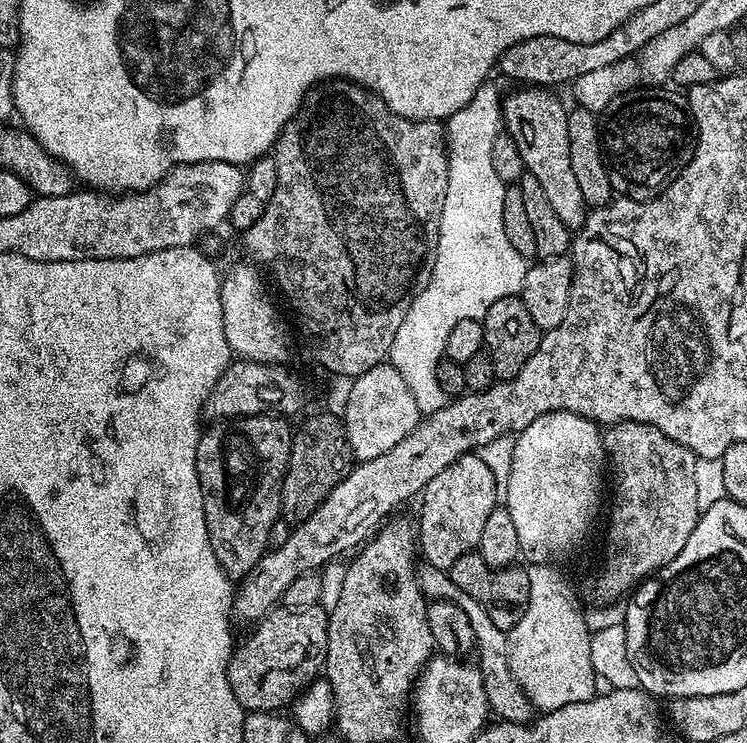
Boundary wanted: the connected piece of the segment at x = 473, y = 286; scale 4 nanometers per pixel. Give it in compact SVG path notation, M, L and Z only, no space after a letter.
M485 82L474 94L474 98L470 98L470 102L466 106L462 106L462 110L458 110L453 116L448 117L446 121L448 193L446 194L446 202L442 206L442 214L440 215L440 233L438 234L438 246L436 247L436 261L432 271L432 280L414 298L414 302L402 322L402 326L398 326L398 334L394 334L394 342L388 351L388 360L396 367L398 374L402 374L402 379L406 381L406 386L410 386L410 394L414 394L414 402L418 402L418 410L421 414L437 412L446 403L442 386L438 386L438 378L434 378L434 370L438 366L438 362L445 359L446 338L450 335L450 330L454 330L454 325L463 320L483 321L486 310L490 310L490 306L494 306L494 302L498 302L498 298L519 296L522 290L522 282L526 278L530 267L529 261L524 260L522 254L518 254L518 250L514 250L514 246L510 246L510 241L506 238L506 229L502 227L502 202L504 201L506 181L498 178L498 174L494 170L494 162L490 162L490 150L494 147L494 138L501 135L502 132L502 91L500 92L498 85L492 83Z

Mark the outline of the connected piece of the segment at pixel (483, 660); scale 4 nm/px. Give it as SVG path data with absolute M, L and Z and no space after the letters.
M425 563L419 569L418 579L420 588L429 601L449 600L454 602L466 612L466 618L470 618L470 626L474 626L474 634L476 635L478 657L480 656L478 667L482 674L482 686L486 690L491 715L515 724L529 723L534 716L534 707L511 672L510 662L508 661L510 654L510 647L507 645L508 633L498 630L498 626L494 626L490 614L486 614L486 610L482 610L482 606L478 606L478 602L474 602L474 598L470 598L470 594L466 594L462 590L458 590L458 586L454 586L454 582L448 577L445 569L435 568Z

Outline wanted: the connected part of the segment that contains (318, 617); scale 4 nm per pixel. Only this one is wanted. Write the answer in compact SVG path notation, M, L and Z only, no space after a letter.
M315 604L309 608L285 608L277 606L268 615L263 616L255 625L252 637L244 645L233 651L228 663L230 690L234 690L234 698L248 712L261 710L280 710L283 704L291 705L296 697L321 675L328 641L327 607Z

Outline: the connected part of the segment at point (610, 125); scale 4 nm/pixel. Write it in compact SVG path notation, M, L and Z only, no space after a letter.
M636 91L621 92L599 113L600 146L604 149L604 162L608 166L613 193L630 200L653 200L692 161L692 154L696 150L696 130L692 114L688 111L687 99L679 91Z

